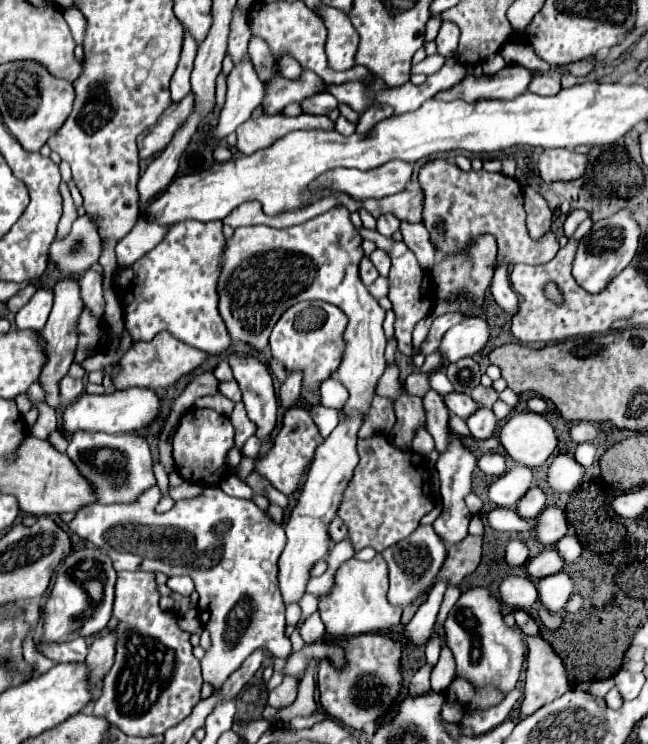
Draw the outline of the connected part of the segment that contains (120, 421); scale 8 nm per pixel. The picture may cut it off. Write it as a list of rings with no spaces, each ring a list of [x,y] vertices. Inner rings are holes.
[[[128,388],[128,390],[114,390],[110,394],[92,396],[84,394],[80,396],[72,406],[66,408],[64,420],[62,420],[62,434],[70,438],[78,430],[88,432],[106,432],[106,434],[122,434],[122,432],[134,432],[140,428],[150,426],[160,418],[160,398],[150,388]]]

